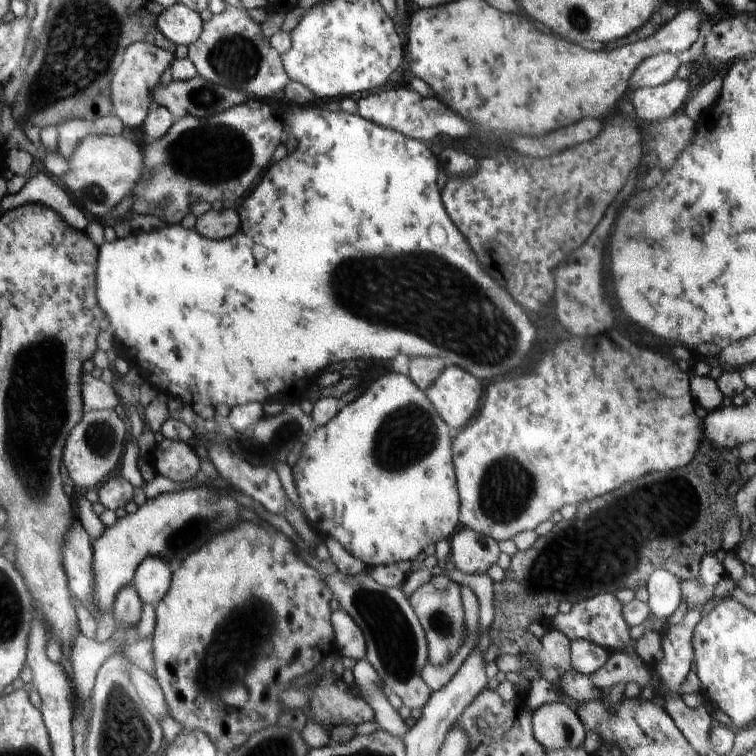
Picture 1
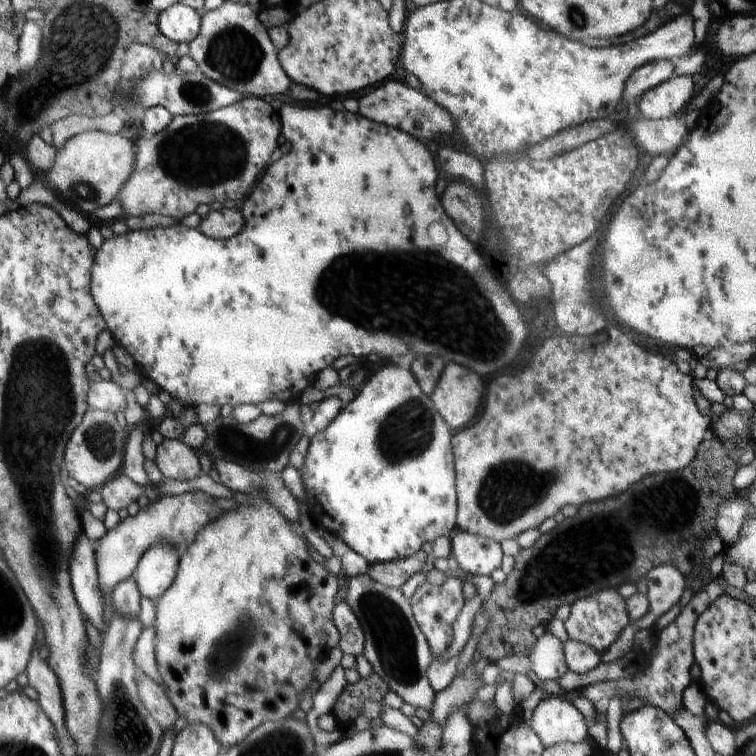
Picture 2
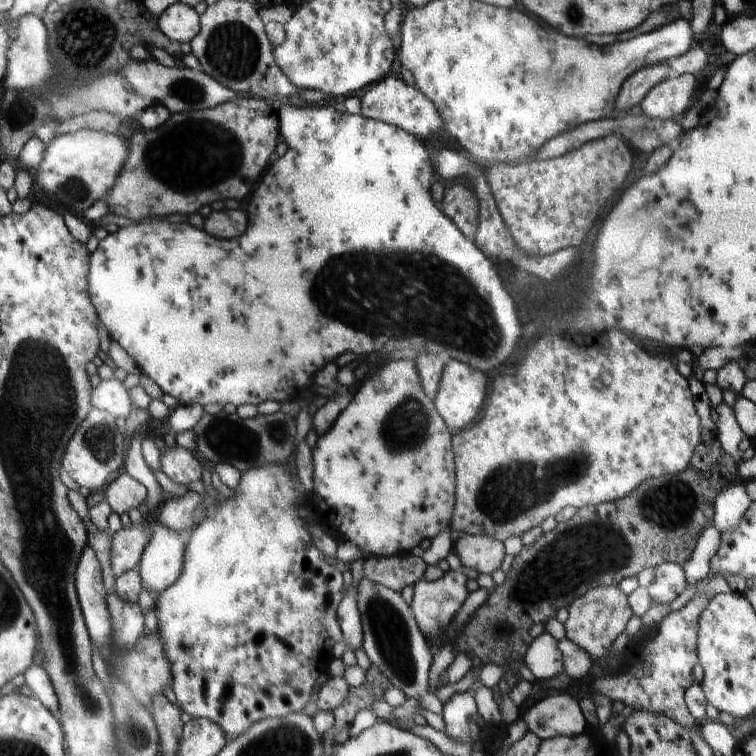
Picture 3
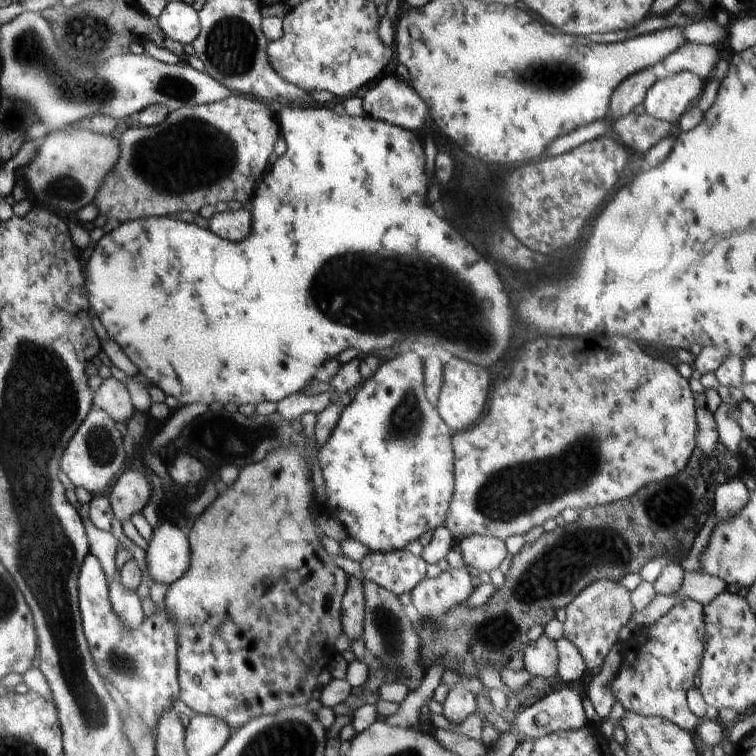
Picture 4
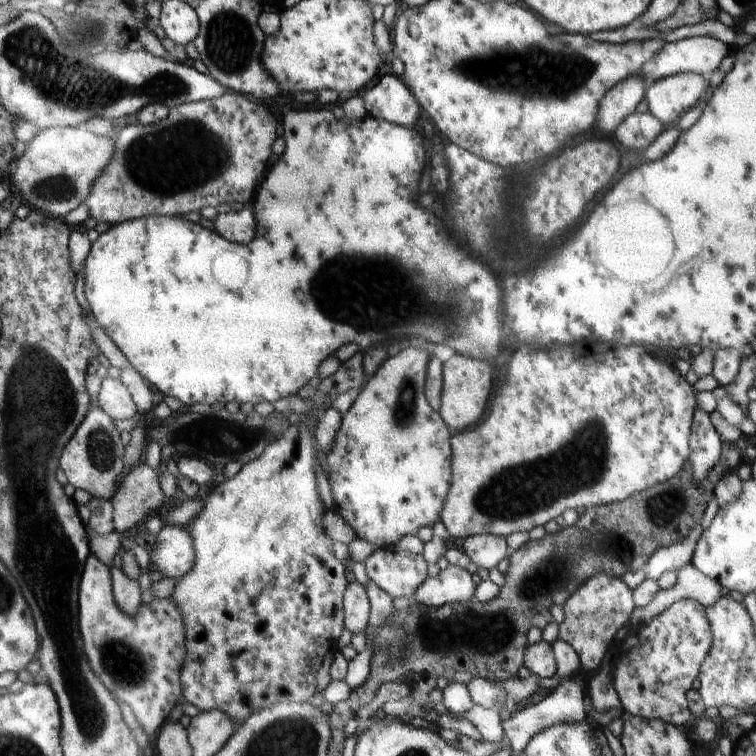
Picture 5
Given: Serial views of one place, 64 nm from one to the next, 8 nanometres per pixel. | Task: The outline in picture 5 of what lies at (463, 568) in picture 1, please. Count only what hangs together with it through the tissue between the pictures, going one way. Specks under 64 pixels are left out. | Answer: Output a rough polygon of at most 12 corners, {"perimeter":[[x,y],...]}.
{"perimeter":[[506,538],[464,539],[463,552],[477,568],[492,570],[508,557]]}

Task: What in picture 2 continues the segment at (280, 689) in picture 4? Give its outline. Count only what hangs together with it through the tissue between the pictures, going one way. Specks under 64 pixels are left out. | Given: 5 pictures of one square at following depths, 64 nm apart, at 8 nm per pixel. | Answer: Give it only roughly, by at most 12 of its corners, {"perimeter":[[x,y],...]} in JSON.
{"perimeter":[[252,492],[157,602],[172,703],[235,746],[300,706],[340,580]]}

